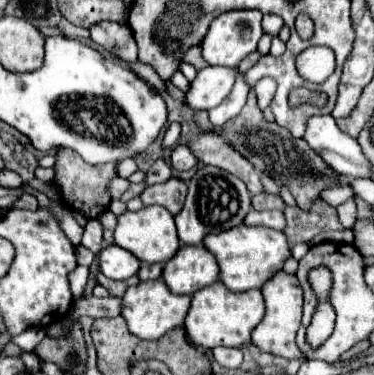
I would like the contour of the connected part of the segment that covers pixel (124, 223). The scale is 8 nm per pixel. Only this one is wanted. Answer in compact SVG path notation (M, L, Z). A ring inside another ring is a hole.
M144 206L138 212L128 212L126 210L122 216L118 216L118 226L114 230L114 240L120 248L132 252L140 262L146 262L146 264L156 264L156 262L164 264L180 248L174 216L162 206Z

